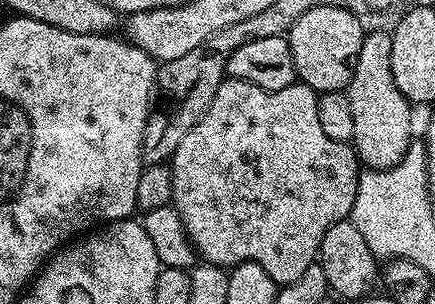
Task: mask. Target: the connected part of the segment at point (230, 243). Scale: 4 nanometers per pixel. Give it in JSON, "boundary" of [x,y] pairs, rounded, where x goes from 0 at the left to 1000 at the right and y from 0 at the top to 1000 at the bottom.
{"boundary":[[[540,253],[513,260],[506,273],[478,365],[469,365],[469,378],[451,405],[451,418],[441,418],[441,431],[432,431],[432,444],[423,444],[423,470],[414,470],[414,484],[400,503],[395,533],[389,539],[400,589],[398,671],[405,678],[409,704],[418,711],[437,789],[446,796],[467,862],[536,878],[556,859],[586,859],[598,865],[598,878],[607,878],[607,891],[616,891],[616,905],[625,905],[630,928],[646,944],[690,918],[690,905],[699,905],[699,891],[708,891],[708,878],[733,855],[740,776],[754,760],[754,747],[798,724],[818,668],[828,533],[823,507],[798,467],[754,457],[754,444],[745,444],[745,431],[736,418],[736,378],[726,378],[729,349],[731,306],[692,273],[653,286],[653,299],[607,299],[579,273],[554,266]]]}

